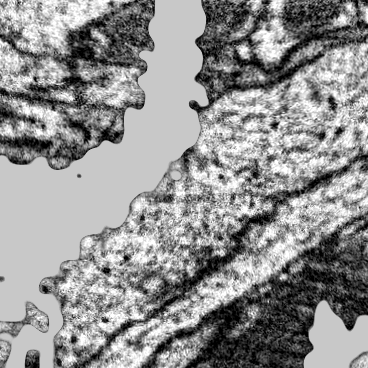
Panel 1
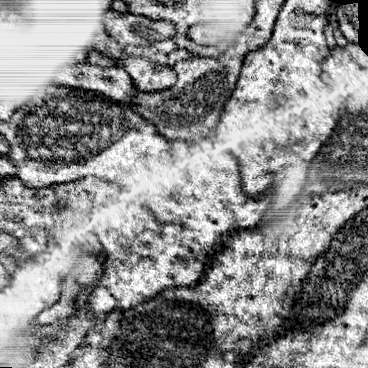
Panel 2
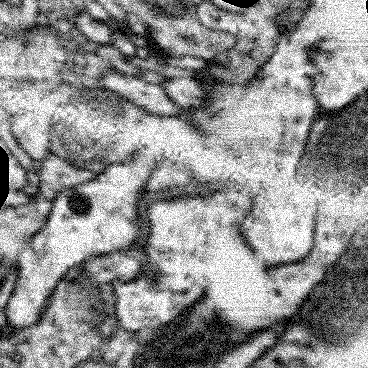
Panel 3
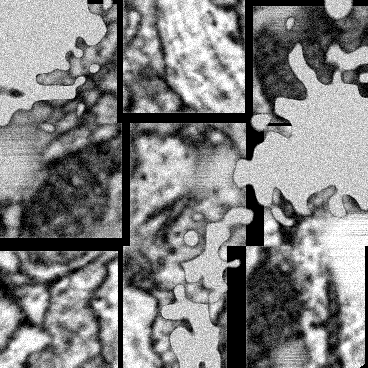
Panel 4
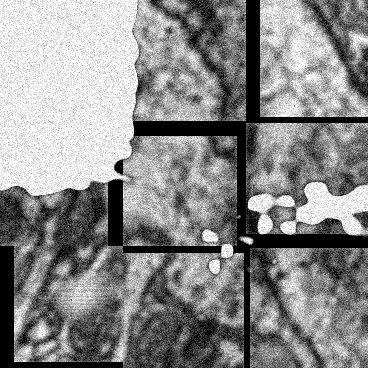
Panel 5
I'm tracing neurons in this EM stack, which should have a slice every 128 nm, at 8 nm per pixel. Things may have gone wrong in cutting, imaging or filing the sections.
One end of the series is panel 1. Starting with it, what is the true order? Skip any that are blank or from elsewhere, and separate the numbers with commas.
1, 5, 2, 4, 3

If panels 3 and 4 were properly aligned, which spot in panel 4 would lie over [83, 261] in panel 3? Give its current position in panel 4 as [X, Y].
[146, 312]

